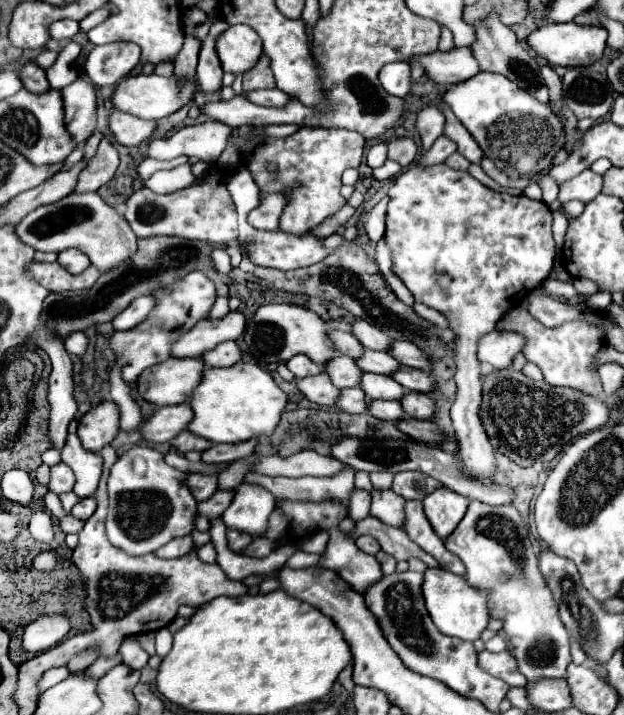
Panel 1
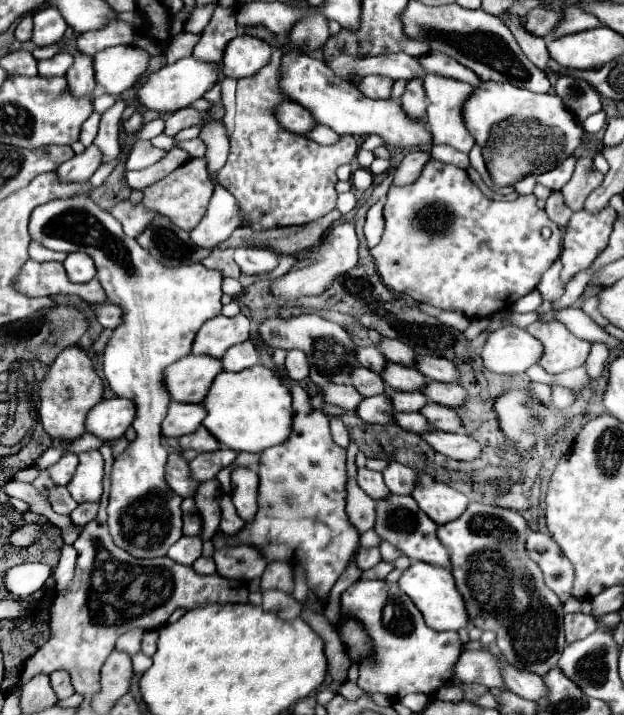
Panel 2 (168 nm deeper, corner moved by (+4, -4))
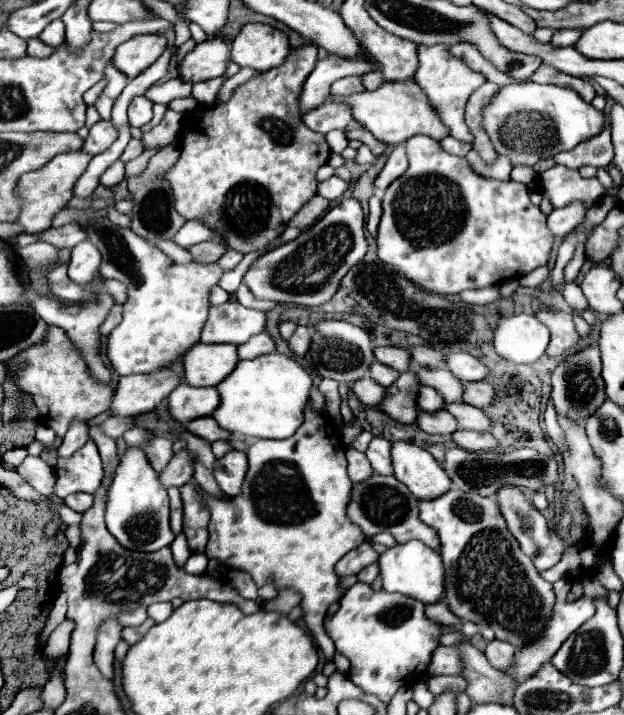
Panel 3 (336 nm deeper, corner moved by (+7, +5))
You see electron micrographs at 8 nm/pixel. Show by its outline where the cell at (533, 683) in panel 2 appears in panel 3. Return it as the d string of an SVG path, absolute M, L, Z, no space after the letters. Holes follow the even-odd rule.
M494 639L494 641L488 643L484 655L486 655L486 659L492 663L492 667L496 667L496 669L500 669L500 671L506 671L506 669L510 669L510 667L514 665L516 649L514 649L510 643L506 643L506 641Z

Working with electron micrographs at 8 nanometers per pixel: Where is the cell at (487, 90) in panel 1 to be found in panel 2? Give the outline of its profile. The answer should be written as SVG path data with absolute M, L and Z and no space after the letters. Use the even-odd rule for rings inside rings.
M483 82L463 108L465 126L481 146L487 170L497 186L509 186L527 174L549 172L583 142L583 126L557 94L535 94L507 82Z

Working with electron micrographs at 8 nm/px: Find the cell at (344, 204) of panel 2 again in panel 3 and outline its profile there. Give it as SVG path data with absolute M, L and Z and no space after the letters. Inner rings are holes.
M330 177L318 185L318 195L326 197L328 201L340 201L344 197L344 193L348 191L348 187L350 187L348 181L344 181L340 177Z

